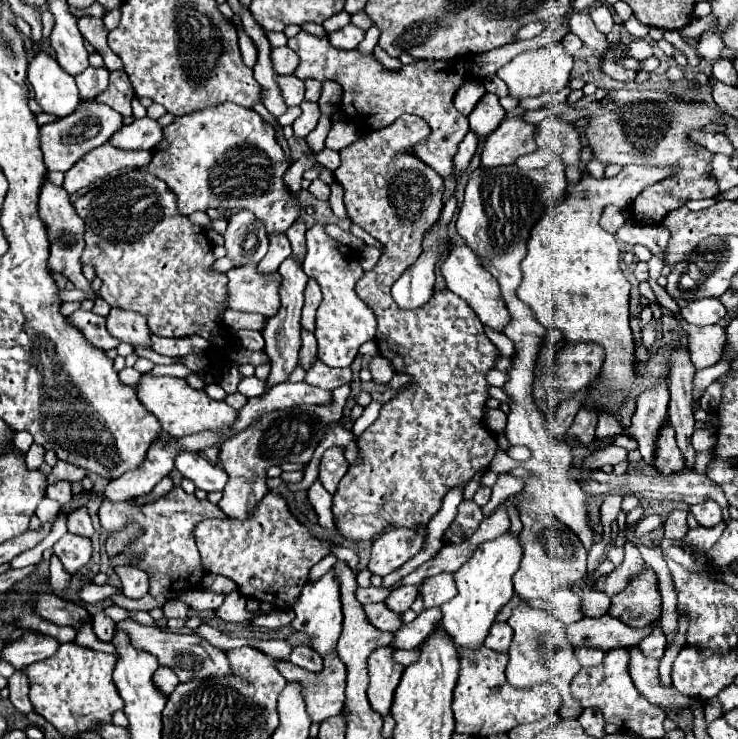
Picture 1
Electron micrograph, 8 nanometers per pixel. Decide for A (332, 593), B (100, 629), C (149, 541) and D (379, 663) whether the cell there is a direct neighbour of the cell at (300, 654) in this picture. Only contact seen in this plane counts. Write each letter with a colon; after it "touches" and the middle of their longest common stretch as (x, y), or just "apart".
A: touches (316, 652)
B: apart
C: apart
D: apart

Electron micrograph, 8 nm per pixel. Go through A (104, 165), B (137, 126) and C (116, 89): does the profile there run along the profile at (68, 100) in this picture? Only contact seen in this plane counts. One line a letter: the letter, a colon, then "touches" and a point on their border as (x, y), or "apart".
A: apart
B: apart
C: apart

